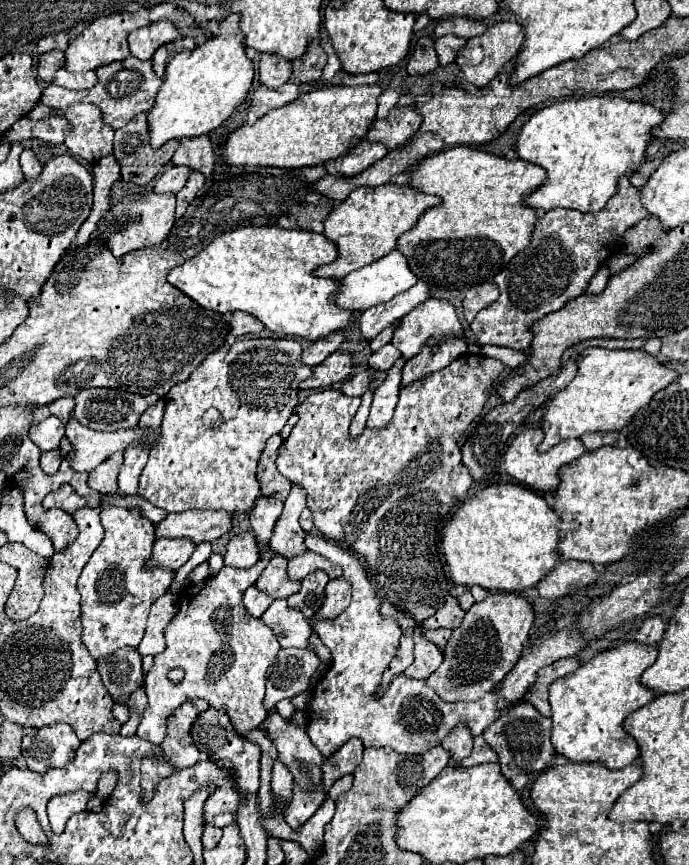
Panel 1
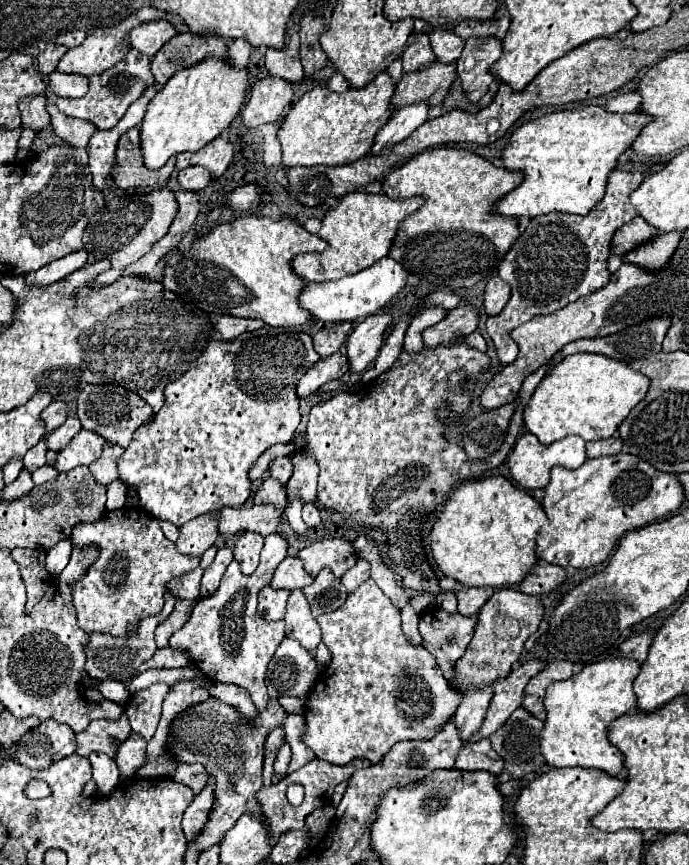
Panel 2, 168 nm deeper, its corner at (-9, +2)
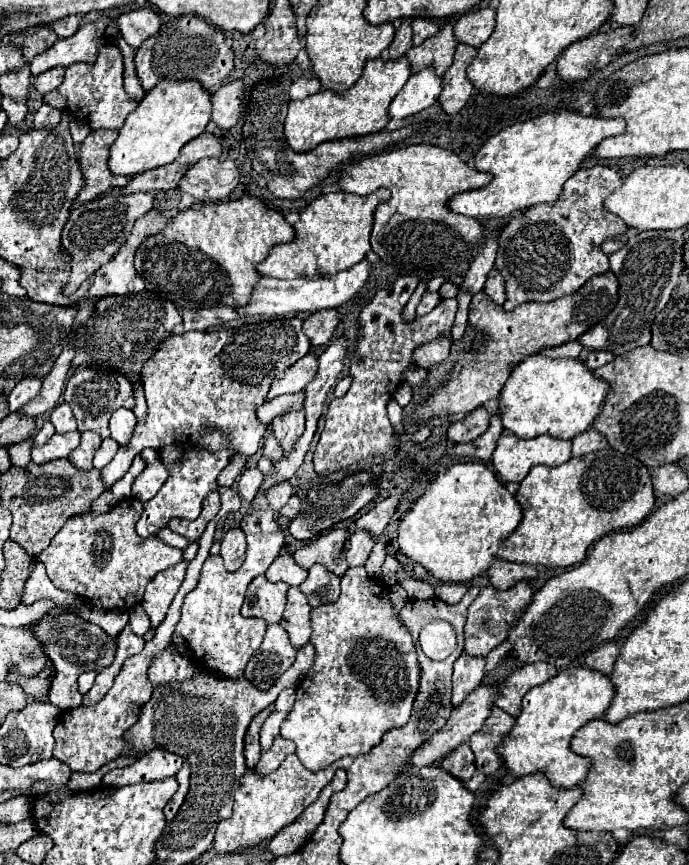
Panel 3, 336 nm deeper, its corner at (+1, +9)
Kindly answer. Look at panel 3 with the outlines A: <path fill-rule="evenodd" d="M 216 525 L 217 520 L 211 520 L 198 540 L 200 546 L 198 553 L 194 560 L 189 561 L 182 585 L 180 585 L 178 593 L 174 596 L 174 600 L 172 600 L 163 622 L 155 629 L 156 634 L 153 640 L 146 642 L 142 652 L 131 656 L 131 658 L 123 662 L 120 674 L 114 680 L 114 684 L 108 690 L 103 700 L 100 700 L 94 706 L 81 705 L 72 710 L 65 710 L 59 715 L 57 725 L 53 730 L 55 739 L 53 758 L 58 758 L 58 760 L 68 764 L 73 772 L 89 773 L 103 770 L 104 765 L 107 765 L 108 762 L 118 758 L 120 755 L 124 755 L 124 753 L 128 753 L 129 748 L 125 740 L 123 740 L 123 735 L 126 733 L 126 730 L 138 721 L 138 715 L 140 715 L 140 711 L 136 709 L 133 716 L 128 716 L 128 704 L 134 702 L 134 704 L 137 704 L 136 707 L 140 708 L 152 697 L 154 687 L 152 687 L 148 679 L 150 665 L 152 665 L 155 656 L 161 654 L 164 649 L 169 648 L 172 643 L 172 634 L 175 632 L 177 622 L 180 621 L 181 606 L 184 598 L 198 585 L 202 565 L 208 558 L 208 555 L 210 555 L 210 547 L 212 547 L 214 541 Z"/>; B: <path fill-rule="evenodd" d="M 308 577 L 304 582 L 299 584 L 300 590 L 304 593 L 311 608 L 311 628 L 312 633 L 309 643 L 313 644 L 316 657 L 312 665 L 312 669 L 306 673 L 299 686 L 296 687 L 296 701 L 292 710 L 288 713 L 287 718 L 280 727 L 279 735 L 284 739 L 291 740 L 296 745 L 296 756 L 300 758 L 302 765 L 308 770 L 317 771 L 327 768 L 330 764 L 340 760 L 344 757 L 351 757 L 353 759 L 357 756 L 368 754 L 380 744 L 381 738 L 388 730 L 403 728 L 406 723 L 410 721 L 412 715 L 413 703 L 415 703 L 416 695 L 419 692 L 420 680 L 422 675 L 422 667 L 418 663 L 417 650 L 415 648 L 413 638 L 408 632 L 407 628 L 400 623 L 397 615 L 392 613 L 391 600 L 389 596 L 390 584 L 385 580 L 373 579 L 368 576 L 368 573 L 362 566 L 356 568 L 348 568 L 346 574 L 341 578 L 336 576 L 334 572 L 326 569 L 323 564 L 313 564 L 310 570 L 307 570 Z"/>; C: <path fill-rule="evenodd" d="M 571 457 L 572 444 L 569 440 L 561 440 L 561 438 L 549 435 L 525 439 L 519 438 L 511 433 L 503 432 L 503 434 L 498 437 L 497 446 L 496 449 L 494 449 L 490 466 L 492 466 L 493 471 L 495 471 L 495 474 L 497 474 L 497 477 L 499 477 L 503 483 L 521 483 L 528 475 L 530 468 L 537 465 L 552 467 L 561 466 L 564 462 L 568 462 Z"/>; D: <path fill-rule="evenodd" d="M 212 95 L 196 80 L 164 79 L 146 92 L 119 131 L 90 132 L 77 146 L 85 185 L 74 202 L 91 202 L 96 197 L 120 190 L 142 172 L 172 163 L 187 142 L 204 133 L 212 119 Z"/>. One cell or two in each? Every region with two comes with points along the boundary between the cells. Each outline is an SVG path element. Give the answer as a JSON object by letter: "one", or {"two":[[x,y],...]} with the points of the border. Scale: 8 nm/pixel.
{"A":"one","B":{"two":[[341,578],[340,593],[337,598],[332,602],[311,609]]},"C":"one","D":{"two":[[119,131],[109,148],[107,166],[117,174],[131,177]]}}

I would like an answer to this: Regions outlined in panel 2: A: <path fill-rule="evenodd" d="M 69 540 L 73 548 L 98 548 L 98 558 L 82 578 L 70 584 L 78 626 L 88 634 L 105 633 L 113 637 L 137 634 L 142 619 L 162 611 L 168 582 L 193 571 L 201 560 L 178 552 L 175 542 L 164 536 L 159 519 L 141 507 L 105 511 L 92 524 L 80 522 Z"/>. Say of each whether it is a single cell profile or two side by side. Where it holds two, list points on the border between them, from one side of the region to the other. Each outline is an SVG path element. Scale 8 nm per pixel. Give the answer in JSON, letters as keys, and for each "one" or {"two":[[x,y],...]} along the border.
{"A":"one"}

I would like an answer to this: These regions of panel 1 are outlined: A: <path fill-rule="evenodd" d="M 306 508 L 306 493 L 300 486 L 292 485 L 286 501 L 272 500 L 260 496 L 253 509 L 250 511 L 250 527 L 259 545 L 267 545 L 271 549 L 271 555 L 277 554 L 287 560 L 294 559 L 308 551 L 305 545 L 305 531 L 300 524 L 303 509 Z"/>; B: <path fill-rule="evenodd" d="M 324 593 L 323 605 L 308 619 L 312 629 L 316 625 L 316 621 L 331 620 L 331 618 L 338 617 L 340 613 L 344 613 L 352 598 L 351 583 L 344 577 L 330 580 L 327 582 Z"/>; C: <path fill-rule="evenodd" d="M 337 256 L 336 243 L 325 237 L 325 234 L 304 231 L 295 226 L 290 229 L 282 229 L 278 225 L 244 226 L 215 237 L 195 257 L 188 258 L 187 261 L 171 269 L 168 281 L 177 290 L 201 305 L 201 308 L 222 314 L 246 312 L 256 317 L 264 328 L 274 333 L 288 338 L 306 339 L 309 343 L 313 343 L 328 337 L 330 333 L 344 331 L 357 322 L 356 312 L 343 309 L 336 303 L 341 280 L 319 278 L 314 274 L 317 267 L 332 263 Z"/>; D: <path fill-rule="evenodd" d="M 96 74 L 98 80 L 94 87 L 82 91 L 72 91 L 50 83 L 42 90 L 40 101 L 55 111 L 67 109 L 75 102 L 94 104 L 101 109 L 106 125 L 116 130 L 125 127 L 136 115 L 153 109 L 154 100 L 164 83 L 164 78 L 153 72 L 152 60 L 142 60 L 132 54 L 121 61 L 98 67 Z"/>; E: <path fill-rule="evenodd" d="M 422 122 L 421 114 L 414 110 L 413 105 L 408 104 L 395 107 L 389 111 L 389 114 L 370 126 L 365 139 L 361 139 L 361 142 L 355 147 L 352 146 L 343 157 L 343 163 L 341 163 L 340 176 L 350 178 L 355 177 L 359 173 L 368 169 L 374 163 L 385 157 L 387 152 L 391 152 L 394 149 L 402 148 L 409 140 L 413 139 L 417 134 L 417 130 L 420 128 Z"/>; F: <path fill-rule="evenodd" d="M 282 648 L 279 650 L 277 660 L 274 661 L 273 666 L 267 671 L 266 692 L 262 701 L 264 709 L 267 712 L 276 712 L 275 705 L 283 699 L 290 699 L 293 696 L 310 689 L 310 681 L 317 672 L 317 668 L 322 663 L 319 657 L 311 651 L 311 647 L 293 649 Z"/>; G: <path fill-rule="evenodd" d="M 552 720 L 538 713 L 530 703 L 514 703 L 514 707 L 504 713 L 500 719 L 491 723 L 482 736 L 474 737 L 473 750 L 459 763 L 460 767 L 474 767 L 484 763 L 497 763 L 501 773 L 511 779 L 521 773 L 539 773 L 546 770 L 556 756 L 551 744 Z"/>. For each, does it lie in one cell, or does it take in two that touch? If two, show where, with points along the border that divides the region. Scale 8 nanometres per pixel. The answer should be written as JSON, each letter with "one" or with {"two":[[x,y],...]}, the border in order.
{"A":{"two":[[284,502],[275,523],[268,543]]},"B":"one","C":"one","D":"one","E":{"two":[[364,139],[380,143],[388,151]]},"F":"one","G":{"two":[[482,735],[484,740],[497,754],[498,761]]}}

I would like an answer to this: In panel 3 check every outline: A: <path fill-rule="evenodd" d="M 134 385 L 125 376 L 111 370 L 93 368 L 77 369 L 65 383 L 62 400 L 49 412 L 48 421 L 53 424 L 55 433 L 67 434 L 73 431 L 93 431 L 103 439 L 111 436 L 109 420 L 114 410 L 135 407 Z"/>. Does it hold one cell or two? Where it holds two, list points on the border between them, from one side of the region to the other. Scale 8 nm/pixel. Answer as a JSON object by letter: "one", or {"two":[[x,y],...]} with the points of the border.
{"A":{"two":[[62,400],[69,405],[77,430]]}}

